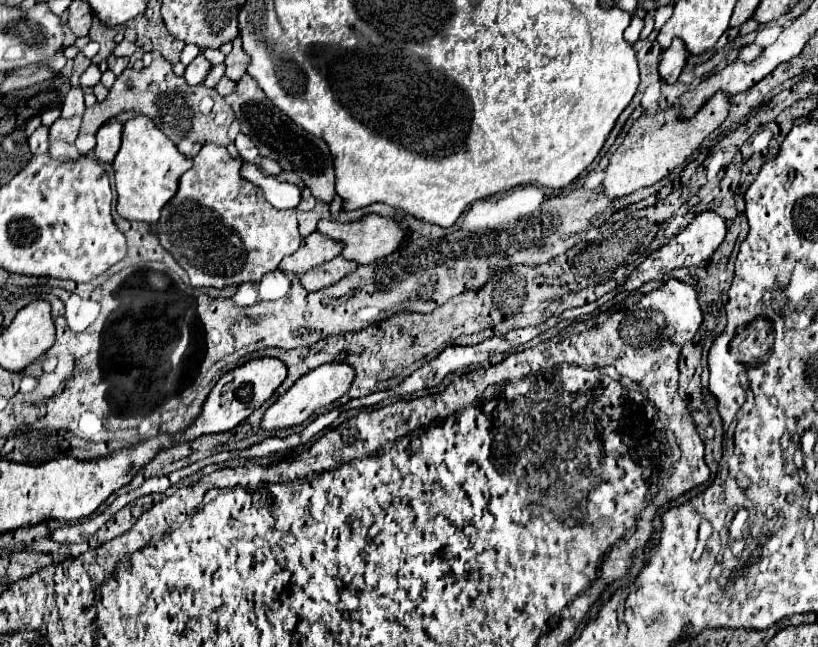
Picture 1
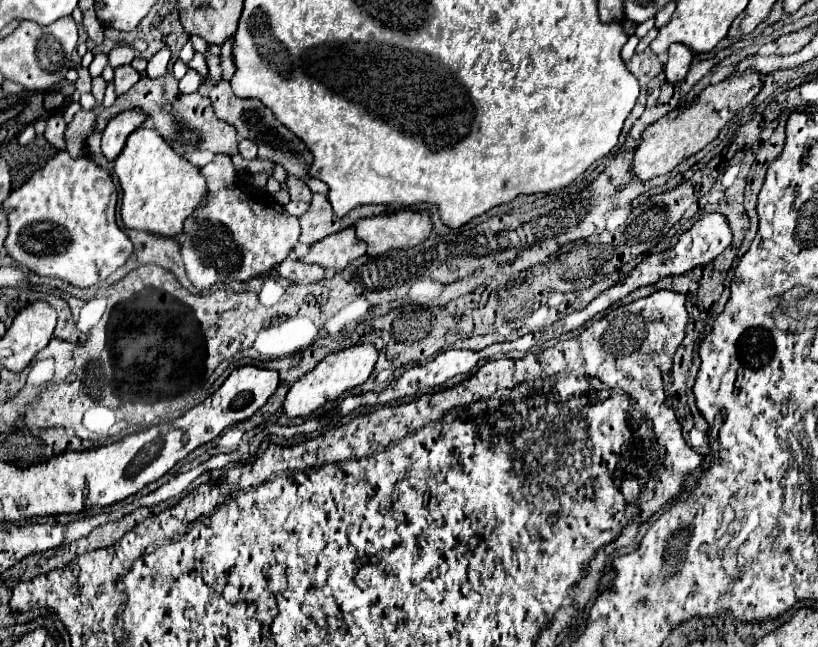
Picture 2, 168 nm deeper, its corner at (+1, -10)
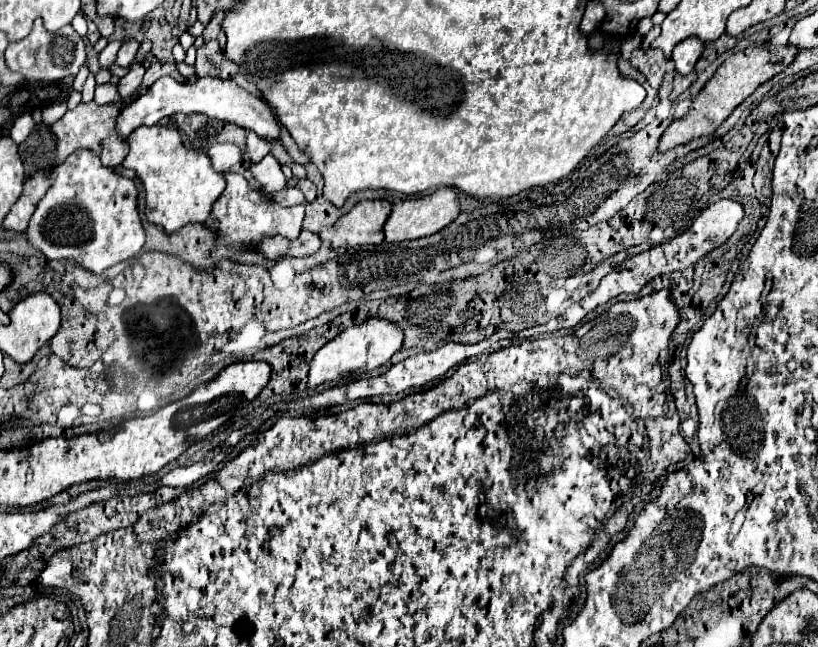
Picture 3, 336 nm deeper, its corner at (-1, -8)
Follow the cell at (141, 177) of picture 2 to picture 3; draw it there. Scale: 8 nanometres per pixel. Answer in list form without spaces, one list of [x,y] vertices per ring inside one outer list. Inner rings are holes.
[[[140,126],[128,138],[128,154],[122,162],[124,168],[136,172],[144,186],[146,220],[158,224],[172,234],[186,224],[204,224],[210,218],[210,206],[222,194],[226,182],[222,174],[214,172],[210,158],[182,146],[180,134],[172,126]]]

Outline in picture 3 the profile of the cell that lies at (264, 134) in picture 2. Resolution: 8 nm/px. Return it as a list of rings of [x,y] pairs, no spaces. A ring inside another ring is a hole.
[[[210,40],[198,48],[196,56],[196,76],[200,78],[234,78],[238,74],[238,66],[230,62],[218,48],[218,42]]]

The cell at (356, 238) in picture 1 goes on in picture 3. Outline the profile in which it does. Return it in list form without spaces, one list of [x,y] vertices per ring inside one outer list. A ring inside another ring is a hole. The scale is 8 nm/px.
[[[440,188],[434,194],[422,196],[422,198],[406,198],[392,206],[392,212],[384,224],[384,242],[404,242],[404,240],[416,240],[430,234],[440,232],[446,224],[456,220],[458,216],[458,202],[456,202],[458,190]]]

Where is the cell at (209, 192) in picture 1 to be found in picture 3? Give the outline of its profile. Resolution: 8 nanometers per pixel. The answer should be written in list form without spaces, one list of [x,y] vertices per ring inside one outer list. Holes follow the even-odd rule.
[[[226,172],[226,190],[212,206],[212,218],[216,220],[212,230],[216,230],[216,246],[228,246],[234,250],[254,250],[264,236],[282,236],[286,240],[298,238],[304,220],[304,206],[284,208],[274,200],[266,198],[260,190],[252,188],[240,174]]]

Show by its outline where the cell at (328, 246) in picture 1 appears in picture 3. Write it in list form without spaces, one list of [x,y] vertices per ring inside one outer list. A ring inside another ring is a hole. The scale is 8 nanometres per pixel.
[[[384,200],[358,202],[348,214],[340,216],[334,224],[330,238],[332,250],[354,248],[382,242],[382,226],[390,214],[390,204]]]

